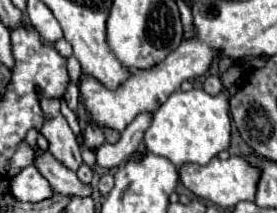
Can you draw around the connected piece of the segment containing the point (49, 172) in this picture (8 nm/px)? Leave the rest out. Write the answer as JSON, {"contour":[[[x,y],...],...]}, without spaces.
{"contour":[[[49,152],[35,158],[35,166],[51,182],[57,194],[63,194],[63,196],[91,196],[93,194],[91,184],[89,186],[83,184],[75,172],[61,166],[61,162],[57,162]]]}

